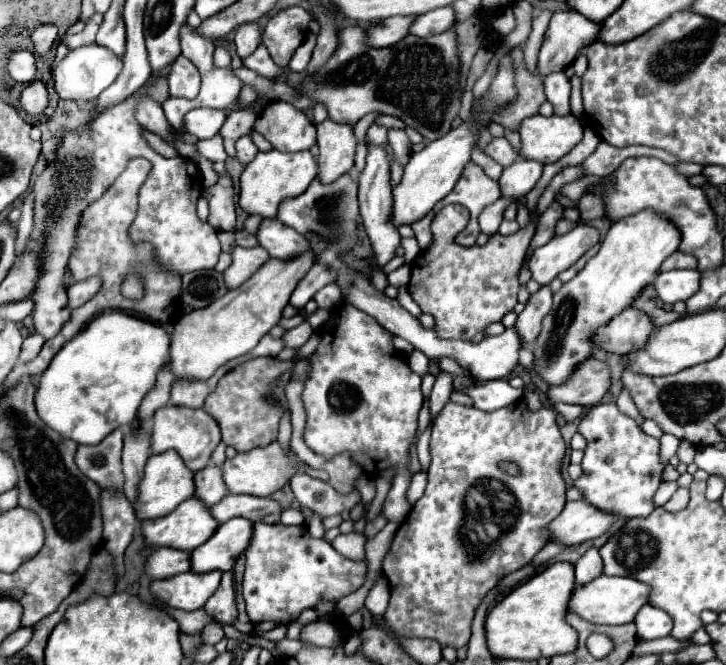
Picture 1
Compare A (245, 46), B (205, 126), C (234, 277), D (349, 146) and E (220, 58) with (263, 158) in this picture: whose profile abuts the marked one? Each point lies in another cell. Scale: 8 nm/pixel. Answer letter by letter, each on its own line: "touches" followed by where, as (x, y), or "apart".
A: apart
B: apart
C: apart
D: touches (317, 169)
E: apart

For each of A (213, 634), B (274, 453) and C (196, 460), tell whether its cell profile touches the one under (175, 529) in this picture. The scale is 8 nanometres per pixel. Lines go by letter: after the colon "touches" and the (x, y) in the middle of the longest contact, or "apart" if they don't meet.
A: apart
B: apart
C: apart

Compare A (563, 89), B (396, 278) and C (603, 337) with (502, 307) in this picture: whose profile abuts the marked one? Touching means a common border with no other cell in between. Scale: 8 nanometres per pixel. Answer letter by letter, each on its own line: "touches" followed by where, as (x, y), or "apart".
A: apart
B: touches (410, 275)
C: apart

